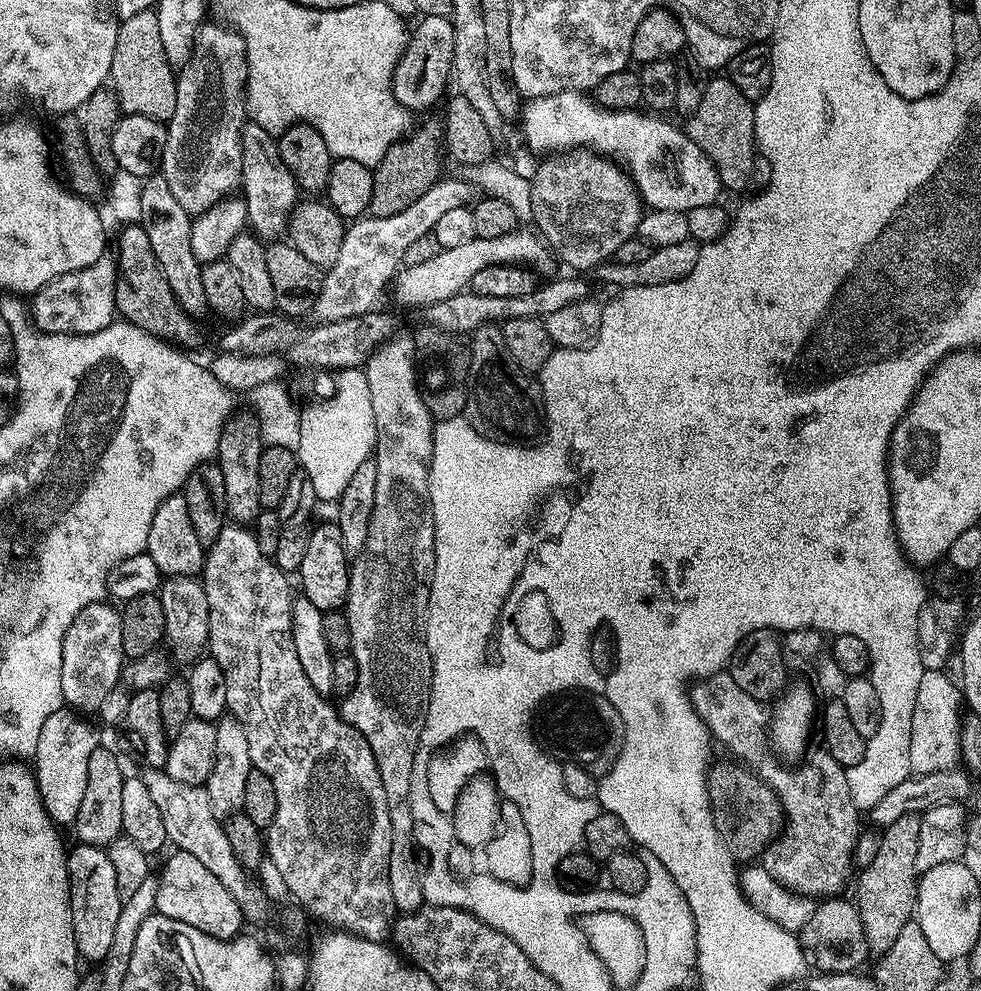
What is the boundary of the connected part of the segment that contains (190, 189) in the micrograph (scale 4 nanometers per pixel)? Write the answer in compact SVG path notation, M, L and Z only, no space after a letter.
M227 23L200 25L194 38L192 53L185 64L179 65L176 77L178 102L174 106L172 119L167 121L164 157L160 159L162 175L170 185L174 198L195 218L210 206L224 199L241 187L242 181L242 132L246 123L246 89L248 87L248 59L244 39Z

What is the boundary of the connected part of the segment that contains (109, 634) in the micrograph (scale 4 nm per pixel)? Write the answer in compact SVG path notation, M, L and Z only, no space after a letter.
M101 602L84 608L76 616L62 644L62 694L69 709L96 714L106 696L117 691L126 657L122 650L122 622L119 611Z

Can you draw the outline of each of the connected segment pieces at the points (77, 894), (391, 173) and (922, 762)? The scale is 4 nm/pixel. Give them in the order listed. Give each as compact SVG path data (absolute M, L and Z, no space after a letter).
M81 843L75 847L68 852L68 881L76 951L83 959L85 956L88 960L102 962L110 950L122 903L118 894L118 881L114 879L114 865L104 848Z
M443 119L424 120L416 129L414 128L394 141L390 150L382 154L382 162L376 164L372 174L374 194L370 194L368 207L368 212L372 216L390 218L391 215L401 213L441 179L440 163L446 160Z
M939 668L924 670L921 683L918 685L917 697L914 700L913 725L911 727L910 762L909 769L920 775L933 773L935 770L944 770L955 767L959 761L960 752L960 710L959 704L963 703L961 687L946 674L947 671Z

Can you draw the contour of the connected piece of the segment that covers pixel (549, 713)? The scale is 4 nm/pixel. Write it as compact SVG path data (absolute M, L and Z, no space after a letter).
M569 690L566 692L558 692L555 696L551 697L541 707L539 710L533 712L532 718L530 721L530 729L531 735L534 737L534 740L537 740L538 743L541 744L543 751L547 753L547 755L555 758L557 761L563 762L564 764L577 764L578 766L582 766L583 768L591 774L591 776L595 776L597 778L605 776L609 770L614 766L614 762L620 759L620 755L622 754L622 746L624 745L624 723L622 722L622 718L620 717L620 711L616 709L615 703L611 699L607 700L607 695L598 693L598 692L581 692L579 690Z

